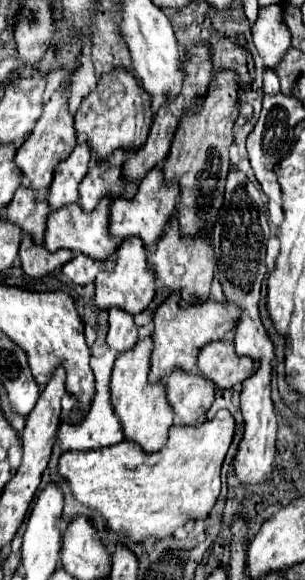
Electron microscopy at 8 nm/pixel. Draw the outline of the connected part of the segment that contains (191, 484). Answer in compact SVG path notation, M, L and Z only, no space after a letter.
M222 409L200 425L172 425L162 451L142 453L134 441L122 441L96 451L66 451L58 469L78 503L98 511L108 531L124 533L132 541L146 541L150 535L162 539L188 519L210 513L220 495L220 467L232 435L234 417Z

